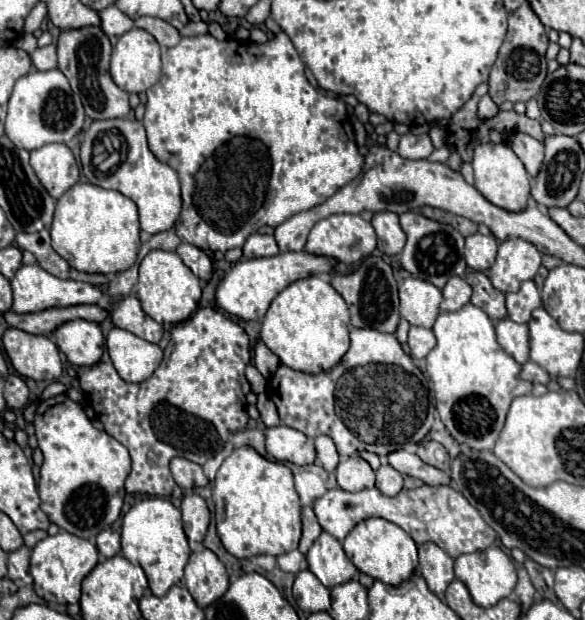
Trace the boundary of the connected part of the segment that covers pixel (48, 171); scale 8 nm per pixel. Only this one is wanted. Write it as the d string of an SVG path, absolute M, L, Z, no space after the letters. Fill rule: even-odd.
M51 143L31 151L31 167L53 199L59 199L79 181L79 165L71 149L63 143Z

